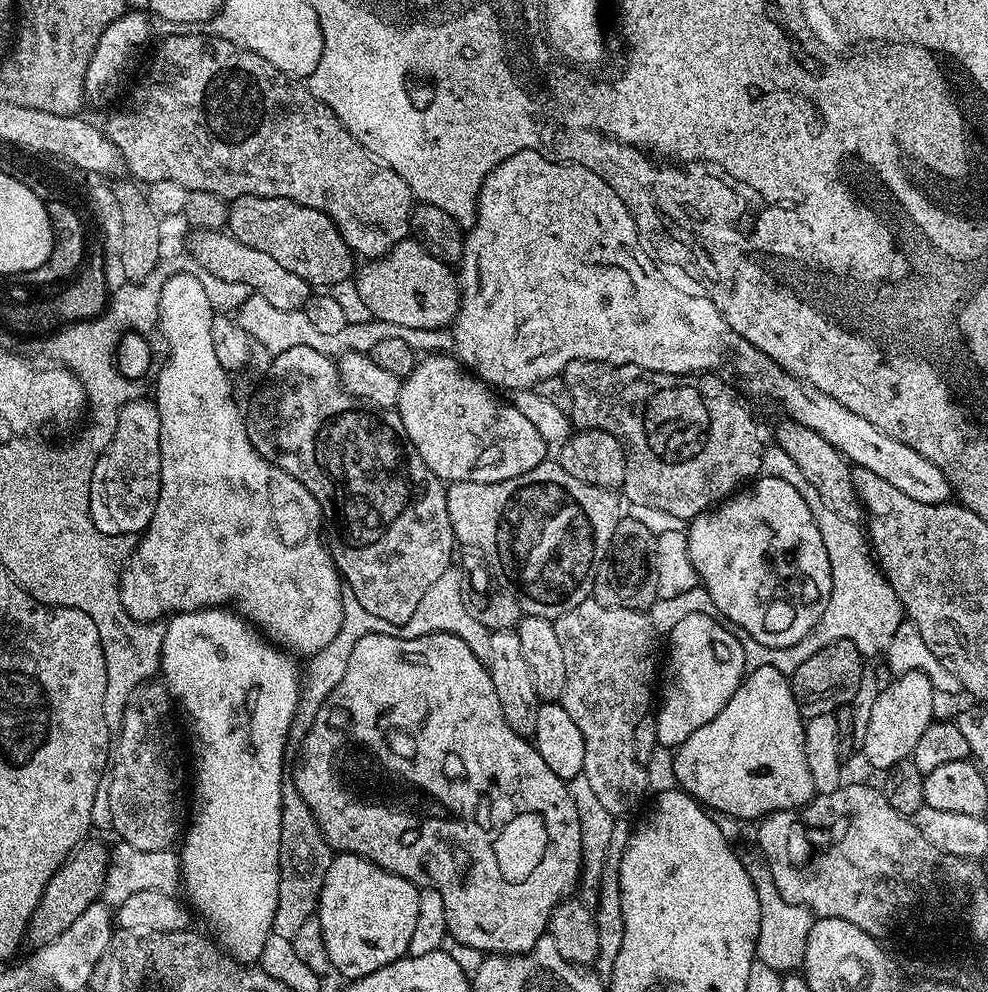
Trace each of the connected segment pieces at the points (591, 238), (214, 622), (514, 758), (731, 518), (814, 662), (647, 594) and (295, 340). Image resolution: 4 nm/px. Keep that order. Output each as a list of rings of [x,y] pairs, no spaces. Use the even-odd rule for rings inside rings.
[[[522,150],[510,154],[510,158],[506,158],[498,166],[494,166],[494,170],[483,179],[480,197],[476,200],[476,221],[472,228],[467,229],[464,237],[464,253],[458,265],[460,309],[456,315],[455,324],[451,325],[450,336],[452,332],[453,338],[456,339],[456,349],[454,349],[456,359],[472,375],[479,376],[485,384],[496,390],[501,390],[500,388],[512,388],[511,390],[535,388],[546,378],[561,375],[564,367],[575,360],[597,360],[600,364],[633,364],[651,372],[661,372],[671,376],[704,374],[700,372],[712,372],[715,368],[722,367],[723,364],[729,364],[738,375],[745,376],[748,379],[749,386],[758,395],[769,396],[770,399],[777,400],[788,411],[785,412],[787,419],[814,430],[814,434],[822,434],[822,438],[826,438],[826,442],[830,442],[830,446],[837,448],[855,467],[865,468],[874,474],[878,474],[878,478],[890,482],[890,486],[902,490],[902,494],[907,494],[909,498],[914,498],[918,502],[946,504],[953,499],[954,489],[952,484],[946,478],[946,474],[942,474],[942,470],[938,470],[938,466],[934,466],[934,462],[930,462],[928,458],[922,458],[922,454],[918,454],[918,450],[906,446],[906,442],[878,430],[878,426],[874,426],[874,422],[866,422],[866,418],[862,418],[860,414],[855,412],[855,409],[842,406],[840,402],[830,398],[828,394],[818,390],[814,385],[806,384],[798,377],[791,376],[785,368],[779,368],[762,350],[758,350],[750,342],[746,342],[746,338],[739,336],[728,325],[726,318],[722,318],[718,306],[714,306],[711,296],[701,294],[699,291],[696,291],[697,293],[687,292],[686,289],[671,284],[656,269],[657,261],[650,255],[640,231],[636,228],[634,218],[622,202],[622,198],[618,198],[614,189],[601,176],[594,174],[594,170],[584,168],[580,164],[561,162],[542,152]]]
[[[224,606],[219,608],[199,608],[193,612],[178,612],[164,624],[159,675],[162,677],[164,687],[168,690],[169,697],[173,701],[178,702],[178,704],[180,700],[185,714],[192,719],[192,756],[196,759],[196,797],[193,800],[191,797],[190,819],[187,821],[186,831],[183,833],[182,843],[178,848],[182,892],[188,895],[189,901],[187,900],[187,903],[190,905],[191,911],[195,915],[197,912],[202,919],[208,920],[209,926],[216,931],[217,937],[215,936],[215,939],[220,947],[232,959],[239,960],[240,963],[247,965],[259,961],[262,954],[262,946],[266,946],[266,938],[273,935],[274,914],[278,910],[282,790],[286,786],[284,747],[290,744],[292,719],[296,717],[296,707],[300,704],[300,685],[302,683],[302,672],[299,667],[296,669],[295,662],[297,663],[287,651],[281,650],[277,645],[261,639],[257,629],[249,624],[243,616]]]
[[[391,631],[358,638],[352,647],[346,674],[342,674],[342,682],[338,682],[322,710],[318,710],[316,721],[304,733],[299,748],[300,757],[296,760],[296,769],[293,772],[291,769],[290,780],[298,794],[302,794],[306,806],[310,806],[333,853],[349,852],[361,856],[382,870],[406,878],[411,884],[438,890],[446,902],[448,936],[460,944],[469,944],[479,954],[514,956],[518,952],[529,952],[538,938],[547,933],[548,919],[556,905],[577,891],[582,862],[582,828],[569,785],[542,762],[542,754],[538,754],[535,743],[510,730],[502,706],[498,706],[498,694],[494,691],[494,682],[490,682],[487,663],[477,658],[462,638],[431,632],[403,640]]]
[[[765,475],[753,479],[743,490],[737,491],[729,496],[727,500],[717,504],[715,508],[704,512],[701,516],[694,517],[687,525],[686,535],[688,537],[688,549],[690,550],[690,562],[694,562],[694,570],[699,583],[708,592],[708,599],[712,601],[713,609],[729,625],[735,626],[740,632],[750,634],[759,644],[767,648],[792,648],[798,642],[801,642],[802,638],[810,633],[810,630],[814,630],[815,624],[822,618],[826,604],[830,600],[832,584],[830,559],[827,557],[822,535],[819,534],[810,507],[807,506],[806,500],[802,498],[798,490],[789,482]]]
[[[848,640],[836,641],[807,658],[790,677],[801,716],[830,716],[839,713],[839,708],[847,709],[858,692],[860,680],[866,676],[864,664],[865,657],[860,655],[854,642]]]
[[[625,515],[614,530],[614,538],[608,547],[608,555],[600,563],[592,596],[607,608],[625,608],[635,612],[651,609],[658,597],[658,570],[656,569],[656,535],[642,522]]]
[[[253,294],[240,303],[240,308],[234,313],[234,318],[246,330],[246,334],[252,339],[253,345],[262,347],[268,354],[275,354],[282,350],[291,350],[294,346],[310,346],[318,350],[318,354],[326,354],[333,358],[339,358],[344,352],[356,351],[371,353],[372,344],[383,340],[386,336],[399,336],[402,329],[393,324],[384,324],[381,320],[369,319],[368,324],[356,324],[349,322],[346,330],[341,330],[338,334],[322,334],[319,330],[314,330],[314,322],[303,310],[278,310],[275,306],[270,306],[266,298]]]

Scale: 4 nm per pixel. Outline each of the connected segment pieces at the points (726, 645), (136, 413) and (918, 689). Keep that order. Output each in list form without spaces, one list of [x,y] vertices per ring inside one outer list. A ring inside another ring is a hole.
[[[686,614],[674,630],[667,632],[666,640],[669,648],[668,677],[665,680],[663,677],[664,693],[661,696],[659,693],[654,715],[659,747],[675,750],[690,738],[690,734],[694,734],[694,730],[713,720],[726,702],[730,702],[734,690],[738,690],[746,675],[746,657],[739,635],[715,615]]]
[[[129,399],[118,414],[118,422],[114,430],[114,438],[108,449],[100,455],[94,466],[94,474],[90,482],[90,514],[94,526],[109,538],[113,536],[136,536],[147,528],[150,518],[154,518],[154,506],[158,506],[160,493],[160,415],[156,409],[155,399]]]
[[[908,671],[895,677],[894,682],[881,689],[870,713],[866,736],[860,745],[867,762],[878,772],[885,772],[898,762],[911,757],[914,746],[922,738],[922,733],[935,719],[934,698],[936,691],[933,684],[920,671]]]

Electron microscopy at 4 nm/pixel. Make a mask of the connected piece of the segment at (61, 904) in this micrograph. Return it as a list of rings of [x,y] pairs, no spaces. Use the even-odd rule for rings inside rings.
[[[84,839],[68,855],[66,862],[62,862],[62,866],[56,871],[54,878],[50,878],[50,882],[46,882],[46,890],[42,890],[42,898],[28,923],[26,940],[27,943],[32,943],[32,946],[54,942],[54,938],[58,938],[58,934],[62,934],[62,930],[68,929],[82,915],[82,910],[86,910],[91,904],[97,903],[101,899],[108,873],[110,848],[102,841],[92,839]]]

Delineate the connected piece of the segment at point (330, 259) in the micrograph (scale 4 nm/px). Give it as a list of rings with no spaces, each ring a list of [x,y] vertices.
[[[239,196],[228,205],[227,231],[238,242],[263,250],[286,270],[298,274],[313,289],[328,290],[331,284],[340,284],[354,272],[354,253],[342,238],[338,226],[322,210],[302,206],[286,198]]]

